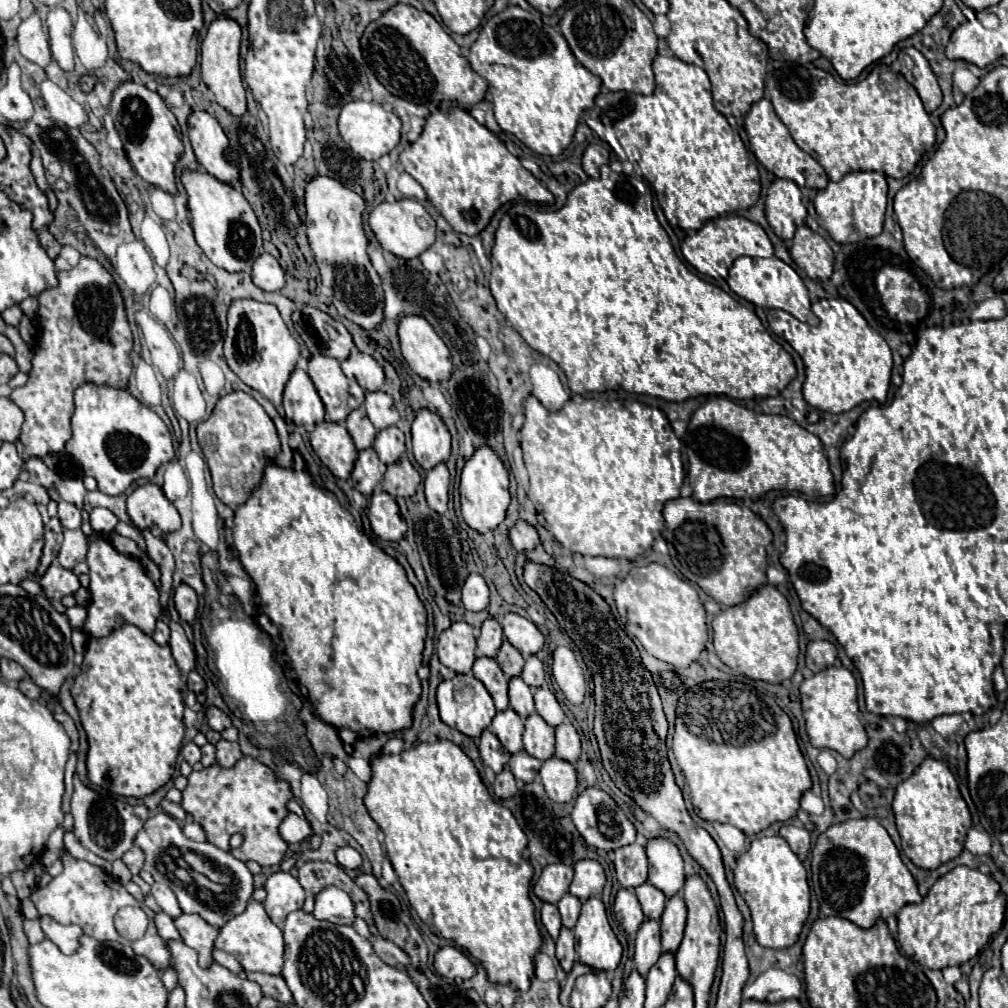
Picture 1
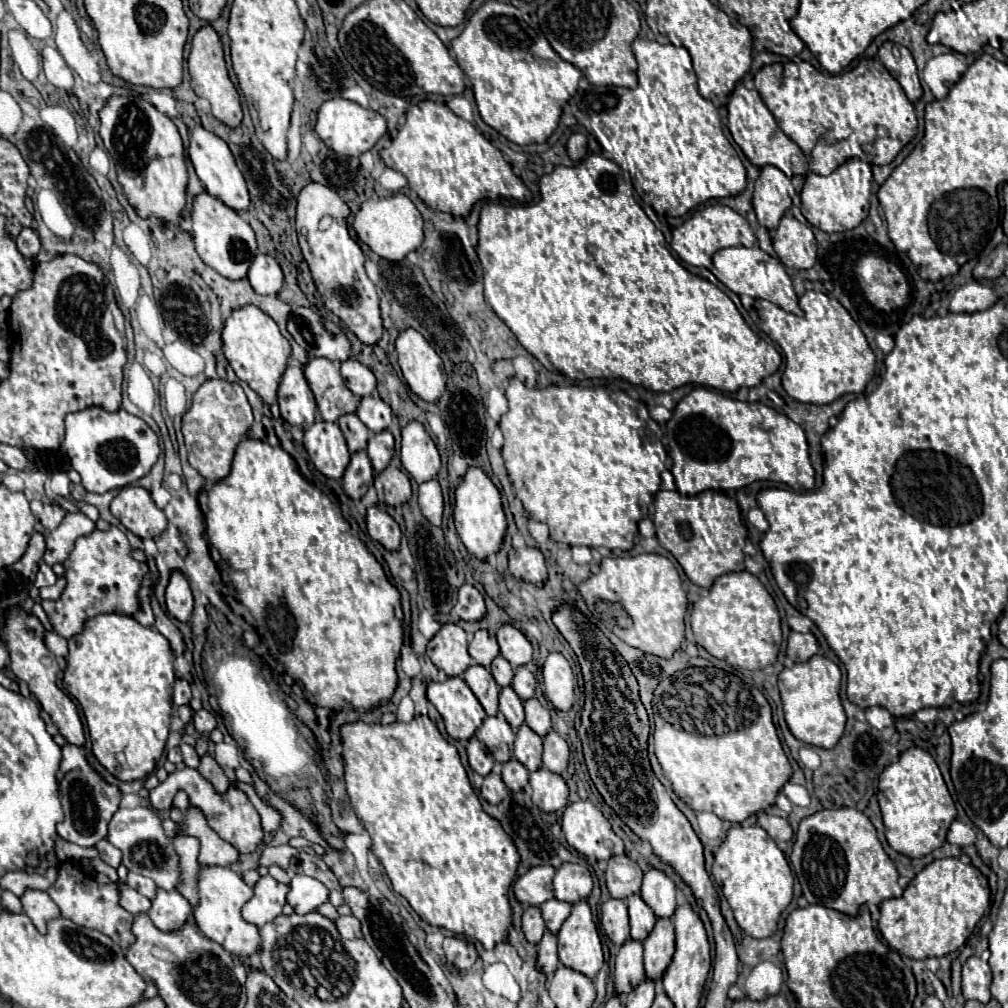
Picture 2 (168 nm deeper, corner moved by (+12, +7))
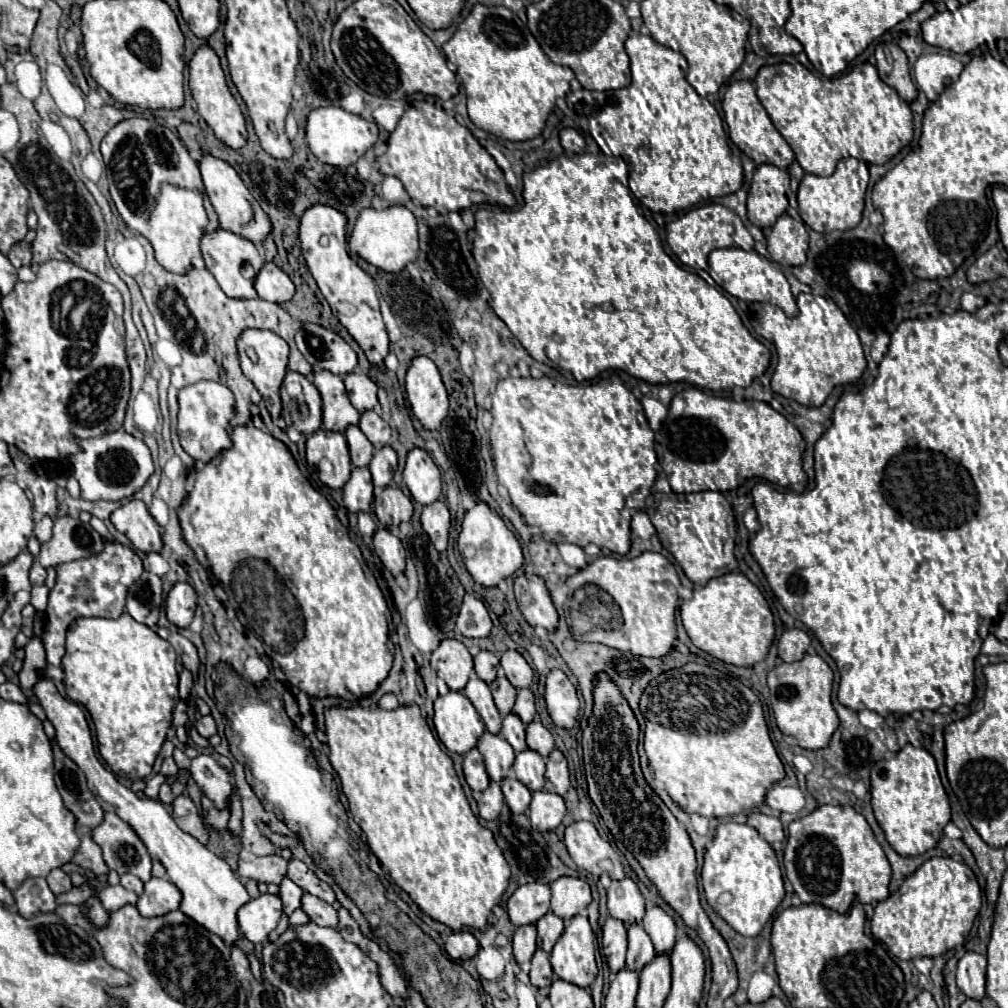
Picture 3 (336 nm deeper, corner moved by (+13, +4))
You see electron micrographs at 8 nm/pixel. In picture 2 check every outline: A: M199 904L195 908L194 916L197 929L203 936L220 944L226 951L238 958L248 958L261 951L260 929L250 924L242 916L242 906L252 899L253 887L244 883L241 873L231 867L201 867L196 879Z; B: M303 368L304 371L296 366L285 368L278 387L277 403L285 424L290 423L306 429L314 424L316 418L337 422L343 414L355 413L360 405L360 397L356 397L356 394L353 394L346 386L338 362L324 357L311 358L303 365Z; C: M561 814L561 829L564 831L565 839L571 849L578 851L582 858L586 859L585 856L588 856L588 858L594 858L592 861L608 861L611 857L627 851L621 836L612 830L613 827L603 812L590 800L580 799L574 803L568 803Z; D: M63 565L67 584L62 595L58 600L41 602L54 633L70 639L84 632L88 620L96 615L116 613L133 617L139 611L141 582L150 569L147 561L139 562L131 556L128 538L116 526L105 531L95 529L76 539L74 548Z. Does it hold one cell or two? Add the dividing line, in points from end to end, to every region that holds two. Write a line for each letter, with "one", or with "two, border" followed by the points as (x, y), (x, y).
A: one
B: two, border (303, 371), (315, 401), (318, 417)
C: one
D: one

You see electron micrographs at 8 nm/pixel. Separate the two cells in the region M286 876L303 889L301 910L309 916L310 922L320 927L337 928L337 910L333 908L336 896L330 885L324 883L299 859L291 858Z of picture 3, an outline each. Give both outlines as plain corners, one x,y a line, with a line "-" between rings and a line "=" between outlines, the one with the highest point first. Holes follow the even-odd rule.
291,858
288,863
286,876
296,885
299,885
304,892
319,897
320,900
325,901
328,905
335,903
336,896
330,885
319,879
303,861
=
303,892
301,910
309,916
310,922
320,925
320,927
337,928
337,910
332,905
319,899
311,893

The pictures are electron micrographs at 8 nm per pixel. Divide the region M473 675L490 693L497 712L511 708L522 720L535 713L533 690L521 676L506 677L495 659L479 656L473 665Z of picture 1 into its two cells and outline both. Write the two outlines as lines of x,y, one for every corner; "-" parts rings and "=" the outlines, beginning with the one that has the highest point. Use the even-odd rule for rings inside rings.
479,656
473,665
473,675
490,693
497,712
506,711
509,708
509,678
495,659
=
521,676
509,678
509,708
525,720
535,713
533,690
524,683

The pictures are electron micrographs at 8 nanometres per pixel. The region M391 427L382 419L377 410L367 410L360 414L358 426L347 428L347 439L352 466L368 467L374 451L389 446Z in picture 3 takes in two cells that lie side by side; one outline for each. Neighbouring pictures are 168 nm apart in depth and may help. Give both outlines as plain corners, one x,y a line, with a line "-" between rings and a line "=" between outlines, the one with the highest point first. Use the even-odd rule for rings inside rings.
367,410
360,414
358,426
370,443
375,446
375,450
389,446
392,430
390,424
382,419
379,411
=
356,425
347,428
344,436
347,439
352,466
368,467
374,451
376,451
375,446

